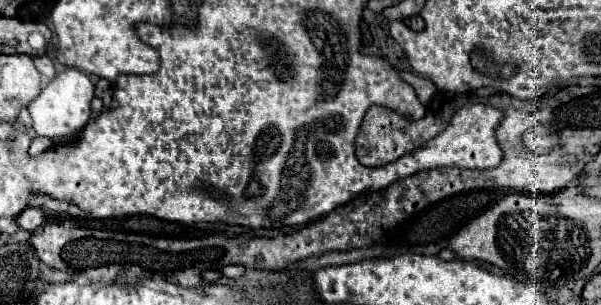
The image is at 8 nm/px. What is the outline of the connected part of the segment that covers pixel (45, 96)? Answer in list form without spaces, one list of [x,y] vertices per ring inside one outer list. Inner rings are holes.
[[[66,68],[56,74],[54,80],[46,84],[46,88],[28,104],[28,112],[32,116],[32,128],[38,136],[54,138],[68,136],[78,132],[90,118],[90,102],[94,98],[92,80],[78,68]]]

